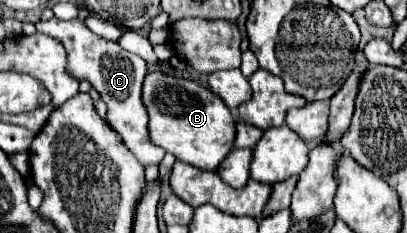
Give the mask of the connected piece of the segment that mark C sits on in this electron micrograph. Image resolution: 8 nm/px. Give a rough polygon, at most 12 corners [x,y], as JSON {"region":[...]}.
{"region":[[40,20],[60,40],[68,72],[100,92],[108,124],[142,166],[164,150],[148,140],[146,62],[82,20]]}

